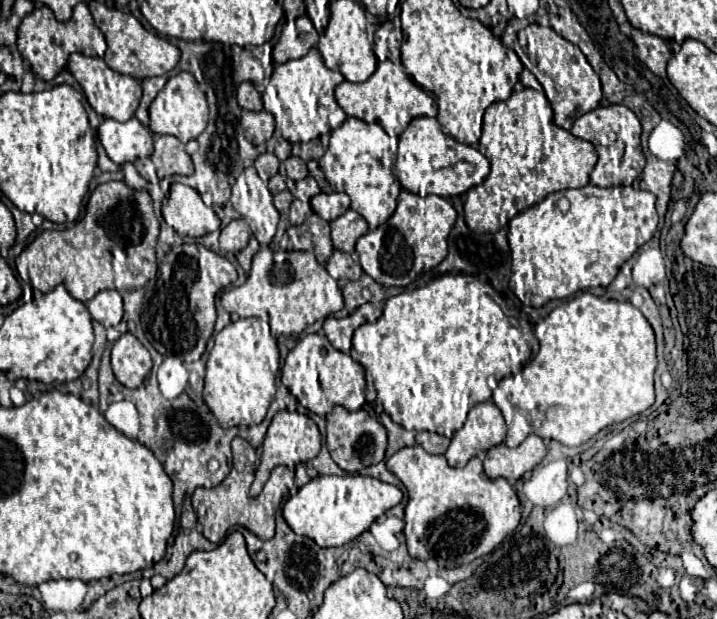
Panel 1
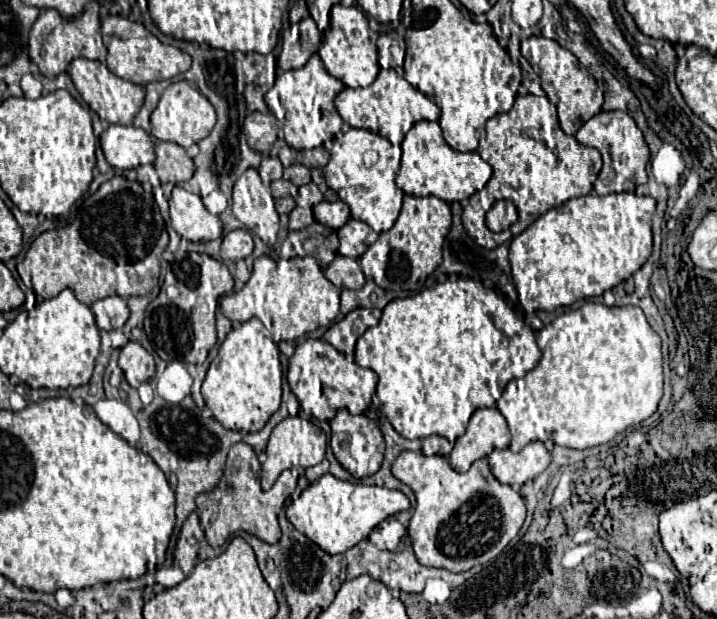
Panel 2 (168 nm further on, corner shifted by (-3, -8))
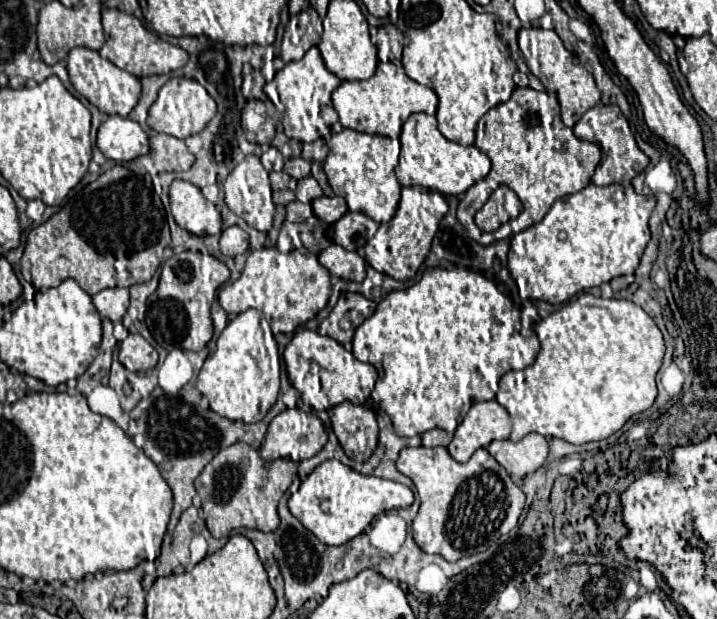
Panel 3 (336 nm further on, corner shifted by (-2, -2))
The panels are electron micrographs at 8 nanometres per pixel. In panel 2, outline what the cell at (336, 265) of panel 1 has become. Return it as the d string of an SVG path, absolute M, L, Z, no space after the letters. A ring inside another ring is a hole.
M343 255L333 259L333 263L325 269L325 277L339 289L361 289L366 283L359 261Z

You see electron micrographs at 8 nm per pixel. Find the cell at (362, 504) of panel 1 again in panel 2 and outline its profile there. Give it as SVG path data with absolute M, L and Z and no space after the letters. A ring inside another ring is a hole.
M323 475L287 507L287 519L299 533L309 537L323 551L335 555L367 539L381 521L405 509L409 509L409 499L401 491L377 485L355 485L335 479L333 475Z

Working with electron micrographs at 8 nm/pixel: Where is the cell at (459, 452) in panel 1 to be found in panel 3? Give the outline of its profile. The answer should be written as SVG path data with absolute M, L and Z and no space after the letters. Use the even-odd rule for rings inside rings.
M498 401L474 403L462 419L462 425L458 425L448 451L456 461L464 463L476 449L488 447L494 439L508 439L510 431L510 415Z

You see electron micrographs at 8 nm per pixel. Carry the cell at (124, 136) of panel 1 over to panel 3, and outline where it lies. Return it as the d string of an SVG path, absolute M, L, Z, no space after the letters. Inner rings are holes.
M112 115L100 125L96 145L108 159L120 163L132 161L150 151L148 135L142 131L142 127L136 121L120 115Z

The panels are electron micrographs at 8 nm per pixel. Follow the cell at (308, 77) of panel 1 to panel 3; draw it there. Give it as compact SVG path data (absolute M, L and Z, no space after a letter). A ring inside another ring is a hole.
M316 47L306 51L306 55L298 61L288 63L276 77L264 86L269 100L282 113L282 125L286 137L296 139L300 143L310 143L320 137L330 137L330 125L338 121L338 113L332 107L332 91L340 85L340 79L330 73L322 61L322 55Z

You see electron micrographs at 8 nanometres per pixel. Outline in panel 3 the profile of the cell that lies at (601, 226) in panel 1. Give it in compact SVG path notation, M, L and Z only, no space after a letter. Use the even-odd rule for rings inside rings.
M590 183L586 189L558 199L540 223L512 235L508 253L508 271L520 289L520 297L532 301L542 299L552 305L558 305L584 289L598 287L620 275L632 275L650 241L648 219L654 207L656 207L654 195L650 197L638 195L630 185L598 187Z

